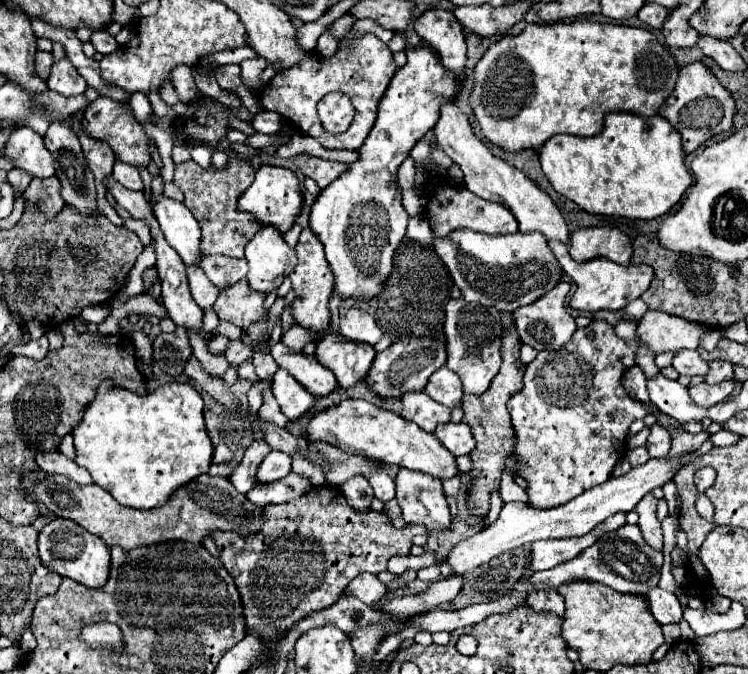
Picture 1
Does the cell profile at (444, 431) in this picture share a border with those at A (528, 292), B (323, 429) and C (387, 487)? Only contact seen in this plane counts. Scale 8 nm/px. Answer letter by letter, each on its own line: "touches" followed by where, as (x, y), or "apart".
A: apart
B: touches (443, 445)
C: apart

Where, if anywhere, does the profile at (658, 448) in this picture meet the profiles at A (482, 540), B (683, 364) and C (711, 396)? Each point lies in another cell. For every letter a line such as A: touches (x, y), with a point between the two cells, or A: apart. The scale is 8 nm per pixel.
A: touches (660, 457)
B: apart
C: apart

